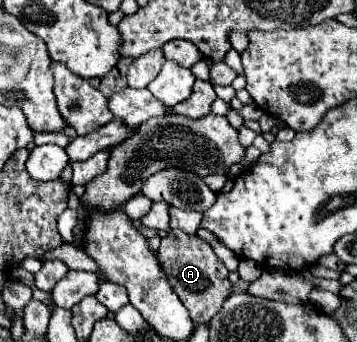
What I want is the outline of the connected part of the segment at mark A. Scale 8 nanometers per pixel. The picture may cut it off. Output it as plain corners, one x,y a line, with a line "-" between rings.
168,230
168,234
160,240
160,248
156,250
158,262
166,274
166,280
182,300
182,304
190,312
190,320
194,324
208,324
212,316
222,308
224,300
230,296
230,280
228,270
212,252
212,246
202,240
198,234
186,234
182,230

